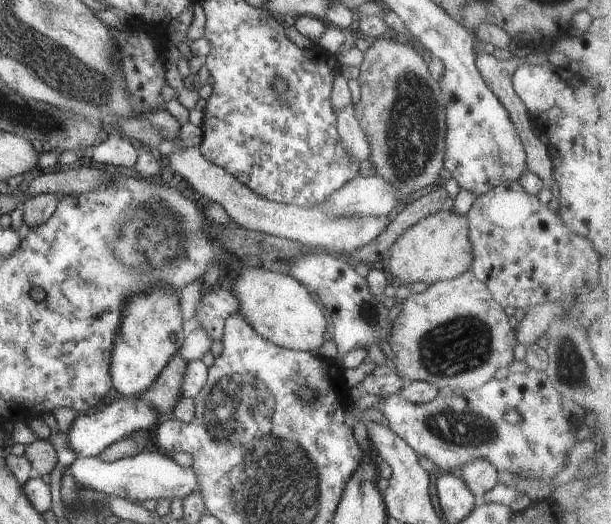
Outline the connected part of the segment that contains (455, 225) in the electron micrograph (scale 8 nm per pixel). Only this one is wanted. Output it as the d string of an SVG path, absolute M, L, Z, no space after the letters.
M440 211L419 219L391 245L386 273L392 283L406 285L422 281L427 286L439 280L453 279L470 269L472 247L465 214Z

